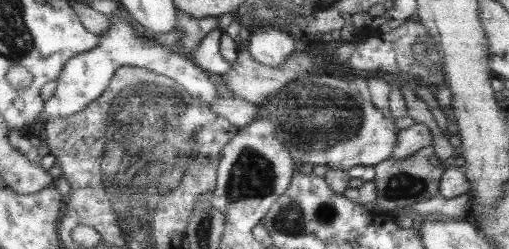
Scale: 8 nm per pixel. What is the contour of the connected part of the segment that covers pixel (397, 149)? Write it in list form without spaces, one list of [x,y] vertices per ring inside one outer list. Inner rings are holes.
[[[414,123],[407,129],[400,129],[396,133],[396,143],[392,147],[390,160],[404,160],[430,145],[432,145],[432,135],[426,125]]]

